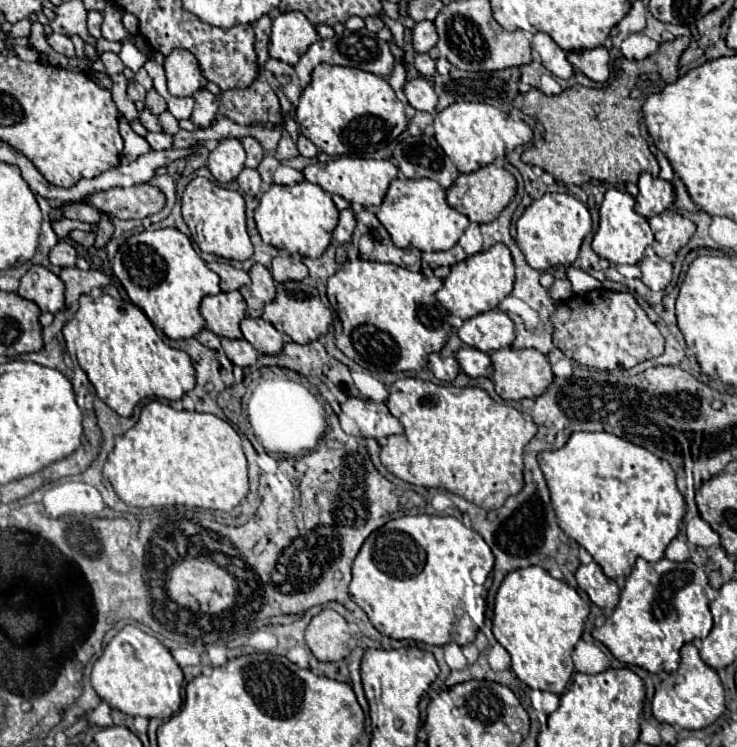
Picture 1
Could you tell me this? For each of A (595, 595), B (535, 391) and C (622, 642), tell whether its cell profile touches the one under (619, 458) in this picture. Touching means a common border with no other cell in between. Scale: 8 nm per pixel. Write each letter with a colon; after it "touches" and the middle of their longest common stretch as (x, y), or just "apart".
A: touches (602, 570)
B: apart
C: touches (645, 560)

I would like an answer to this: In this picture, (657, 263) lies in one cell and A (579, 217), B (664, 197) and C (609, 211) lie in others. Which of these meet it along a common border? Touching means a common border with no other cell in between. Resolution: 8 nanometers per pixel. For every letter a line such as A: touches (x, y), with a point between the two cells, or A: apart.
A: apart
B: apart
C: touches (644, 254)

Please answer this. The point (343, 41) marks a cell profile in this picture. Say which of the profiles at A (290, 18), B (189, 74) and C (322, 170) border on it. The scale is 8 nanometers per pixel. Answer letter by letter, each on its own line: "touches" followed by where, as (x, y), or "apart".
A: touches (305, 51)
B: apart
C: apart

